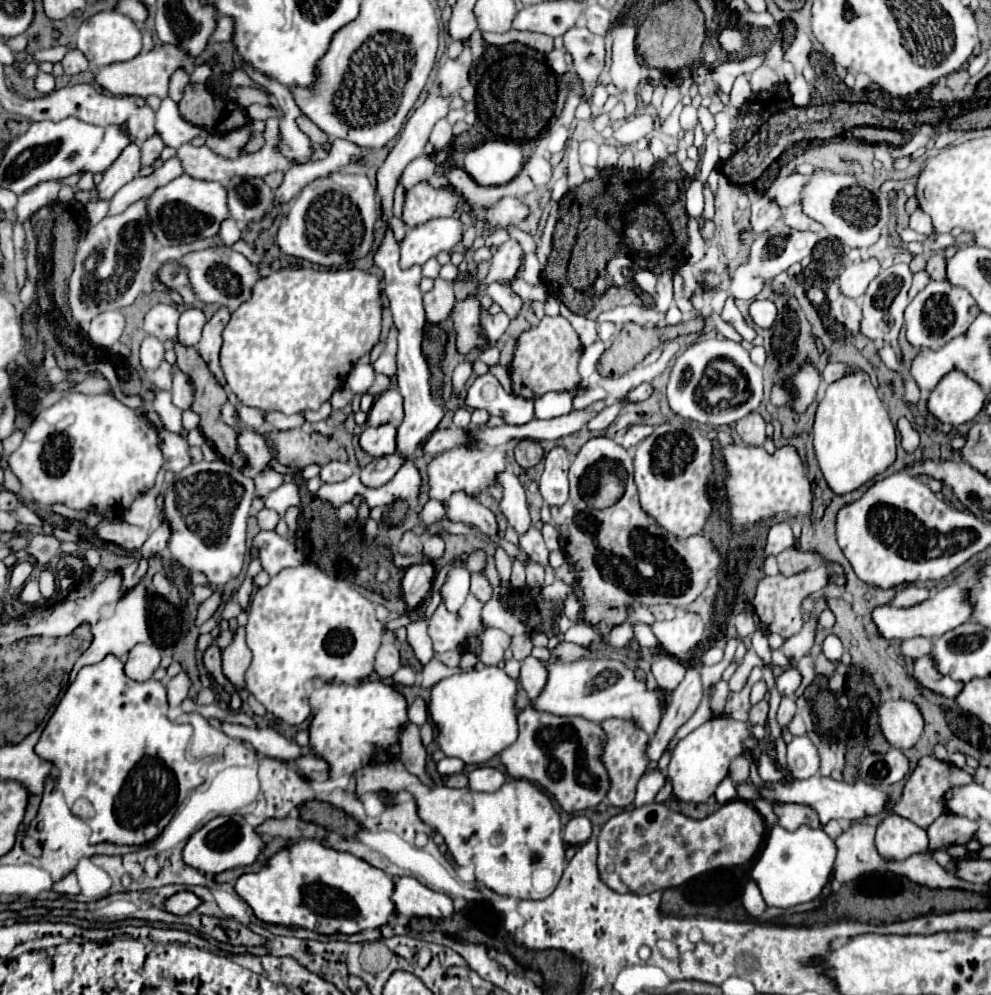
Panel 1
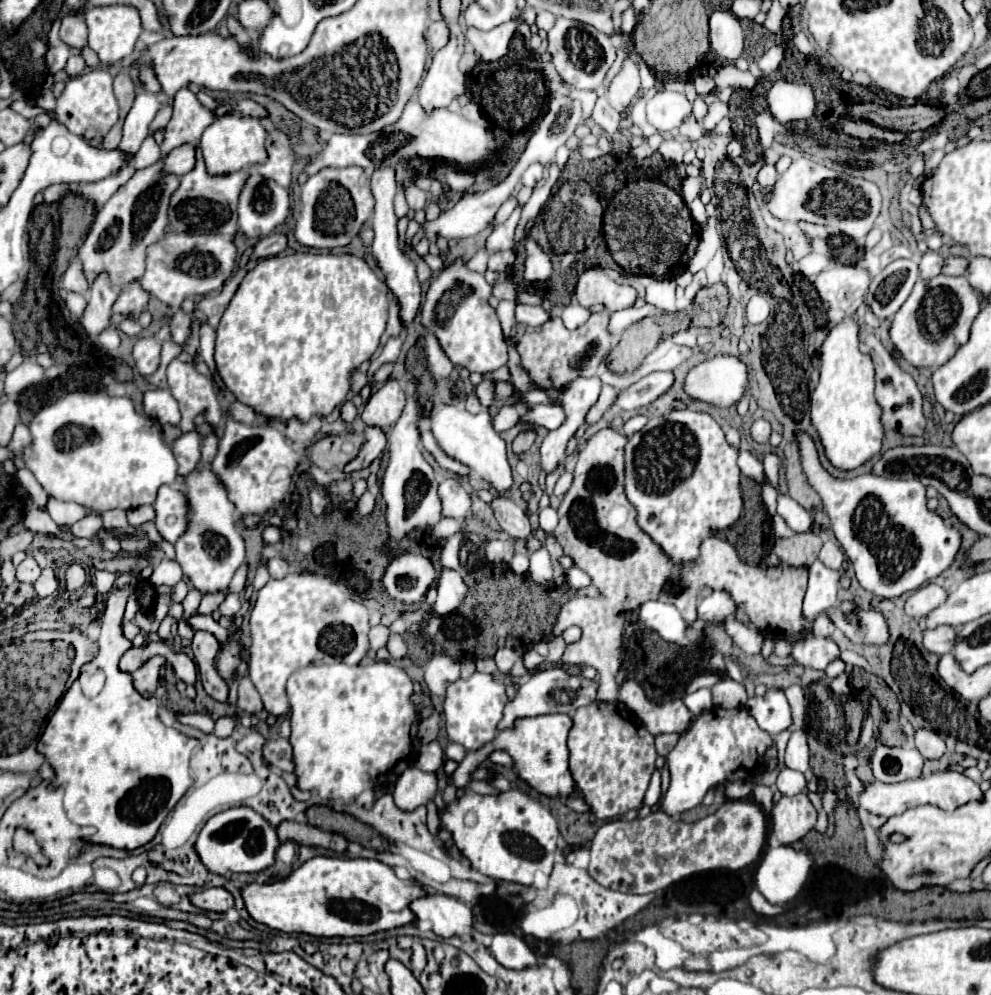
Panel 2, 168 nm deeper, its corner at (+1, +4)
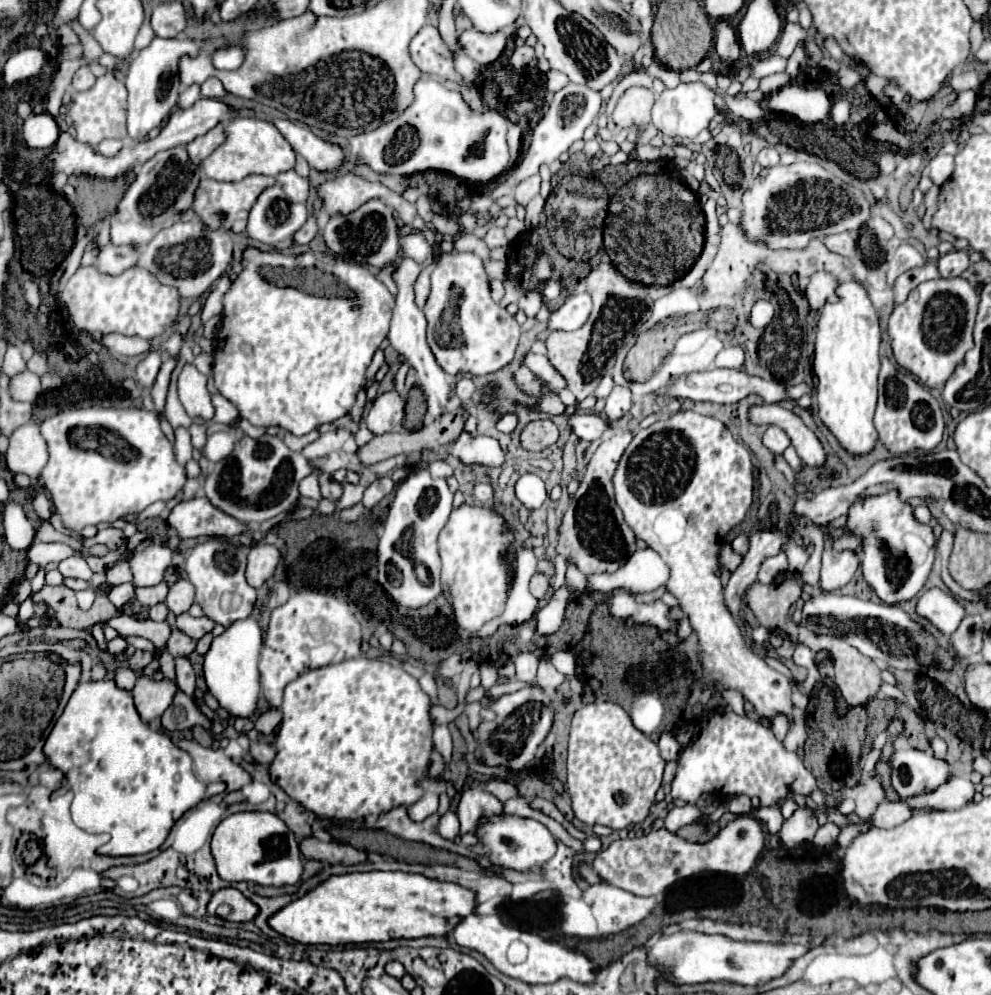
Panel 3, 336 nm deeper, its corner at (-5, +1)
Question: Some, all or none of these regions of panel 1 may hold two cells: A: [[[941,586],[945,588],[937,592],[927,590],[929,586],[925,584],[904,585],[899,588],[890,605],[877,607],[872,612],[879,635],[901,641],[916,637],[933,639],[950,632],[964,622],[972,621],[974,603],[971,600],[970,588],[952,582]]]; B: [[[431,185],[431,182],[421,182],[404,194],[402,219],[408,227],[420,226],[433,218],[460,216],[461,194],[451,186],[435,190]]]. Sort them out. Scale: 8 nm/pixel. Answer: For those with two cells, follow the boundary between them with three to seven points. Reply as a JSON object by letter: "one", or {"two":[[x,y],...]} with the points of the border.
{"A":{"two":[[931,591],[928,597],[910,607],[902,608],[890,605]]},"B":"one"}

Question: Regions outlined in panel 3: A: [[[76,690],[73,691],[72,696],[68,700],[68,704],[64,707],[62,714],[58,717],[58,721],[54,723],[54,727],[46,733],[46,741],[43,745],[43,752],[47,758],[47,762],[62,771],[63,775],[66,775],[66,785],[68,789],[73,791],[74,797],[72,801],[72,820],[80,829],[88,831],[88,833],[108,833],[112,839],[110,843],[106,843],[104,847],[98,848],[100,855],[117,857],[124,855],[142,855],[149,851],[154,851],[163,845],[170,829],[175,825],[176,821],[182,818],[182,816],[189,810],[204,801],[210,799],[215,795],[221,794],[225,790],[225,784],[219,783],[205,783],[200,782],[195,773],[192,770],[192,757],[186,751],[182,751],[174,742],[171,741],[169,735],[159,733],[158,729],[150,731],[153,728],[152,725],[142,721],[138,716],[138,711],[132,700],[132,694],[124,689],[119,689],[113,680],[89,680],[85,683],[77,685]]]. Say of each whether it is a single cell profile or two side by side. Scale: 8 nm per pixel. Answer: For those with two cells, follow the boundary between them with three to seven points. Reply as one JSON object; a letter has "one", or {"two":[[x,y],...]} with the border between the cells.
{"A":"one"}

